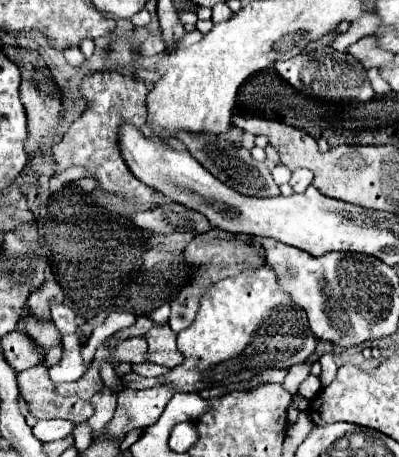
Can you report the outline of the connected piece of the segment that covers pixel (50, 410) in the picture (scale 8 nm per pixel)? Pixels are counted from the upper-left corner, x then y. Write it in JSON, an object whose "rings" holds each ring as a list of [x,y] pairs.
{"rings":[[[42,363],[18,373],[18,385],[20,395],[36,419],[62,417],[72,423],[82,423],[94,415],[94,405],[90,401],[84,401],[76,395],[60,395],[48,375],[48,367]]]}

